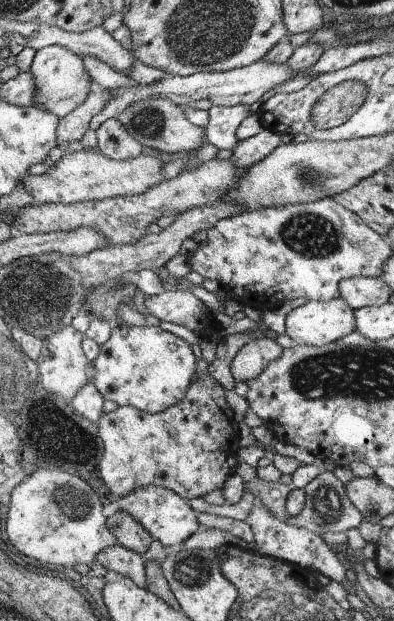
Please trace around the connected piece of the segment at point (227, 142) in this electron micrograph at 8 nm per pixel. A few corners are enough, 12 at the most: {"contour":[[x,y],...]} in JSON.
{"contour":[[253,105],[215,106],[204,129],[209,144],[232,150]]}

